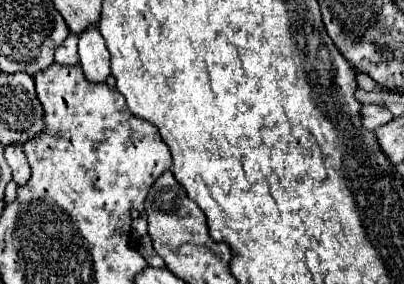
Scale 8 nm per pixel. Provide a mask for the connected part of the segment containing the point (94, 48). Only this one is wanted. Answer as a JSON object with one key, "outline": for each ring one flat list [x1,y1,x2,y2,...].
{"outline":[[96,25,80,33,78,55,80,55,80,65,88,81,92,83,106,81,106,77,110,75,110,53]]}

